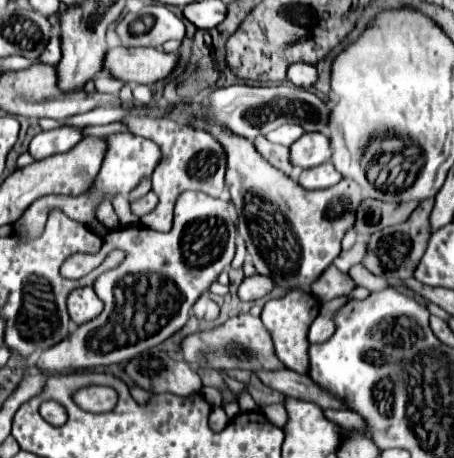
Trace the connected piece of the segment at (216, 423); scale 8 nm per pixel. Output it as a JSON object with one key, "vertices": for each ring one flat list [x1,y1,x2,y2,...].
{"vertices":[[216,407,216,409,210,413,210,427,212,427,214,431,222,431,226,425,228,425,228,417,226,417,224,409,222,409,222,407]]}

